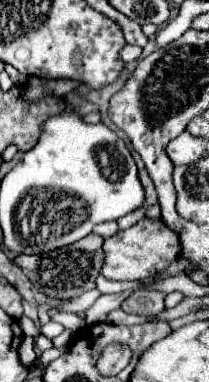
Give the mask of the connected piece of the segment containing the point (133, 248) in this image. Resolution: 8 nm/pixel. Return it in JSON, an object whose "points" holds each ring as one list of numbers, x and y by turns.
{"points":[[140,219,136,225,128,229,120,229,116,235,104,241,104,263,100,273,114,281,136,281,140,277,150,277,160,273,160,269,168,267,174,257,182,251,178,235,168,229,160,219]]}

